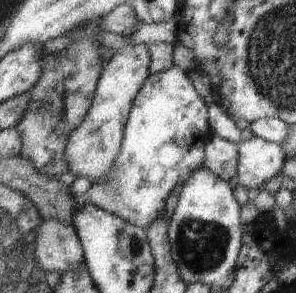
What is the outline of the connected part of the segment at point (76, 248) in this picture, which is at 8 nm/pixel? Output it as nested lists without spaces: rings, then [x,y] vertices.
[[[43,219],[36,237],[40,270],[68,273],[86,265],[85,249],[74,225],[60,219]]]

